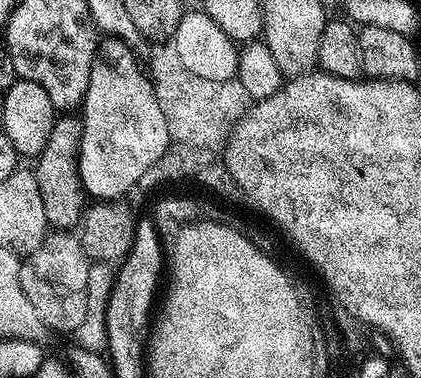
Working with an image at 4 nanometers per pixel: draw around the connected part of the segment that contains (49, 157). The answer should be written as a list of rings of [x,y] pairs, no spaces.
[[[57,118],[56,126],[50,129],[50,141],[46,149],[35,160],[34,170],[38,190],[42,193],[42,205],[46,205],[48,226],[52,229],[72,229],[81,222],[85,214],[86,192],[80,180],[80,146],[82,145],[82,123],[79,118]]]

